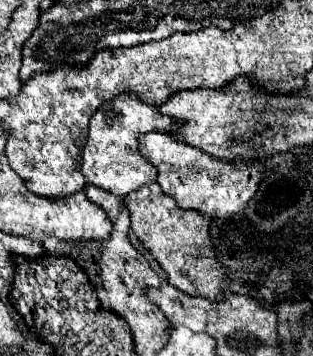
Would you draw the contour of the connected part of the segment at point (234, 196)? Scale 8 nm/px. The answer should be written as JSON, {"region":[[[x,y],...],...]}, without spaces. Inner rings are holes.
{"region":[[[158,131],[140,135],[138,149],[140,155],[146,157],[158,169],[156,181],[162,187],[164,195],[178,201],[180,209],[194,209],[210,217],[236,215],[254,197],[254,193],[258,191],[258,183],[262,181],[260,173],[264,169],[260,163],[252,163],[240,169]]]}

